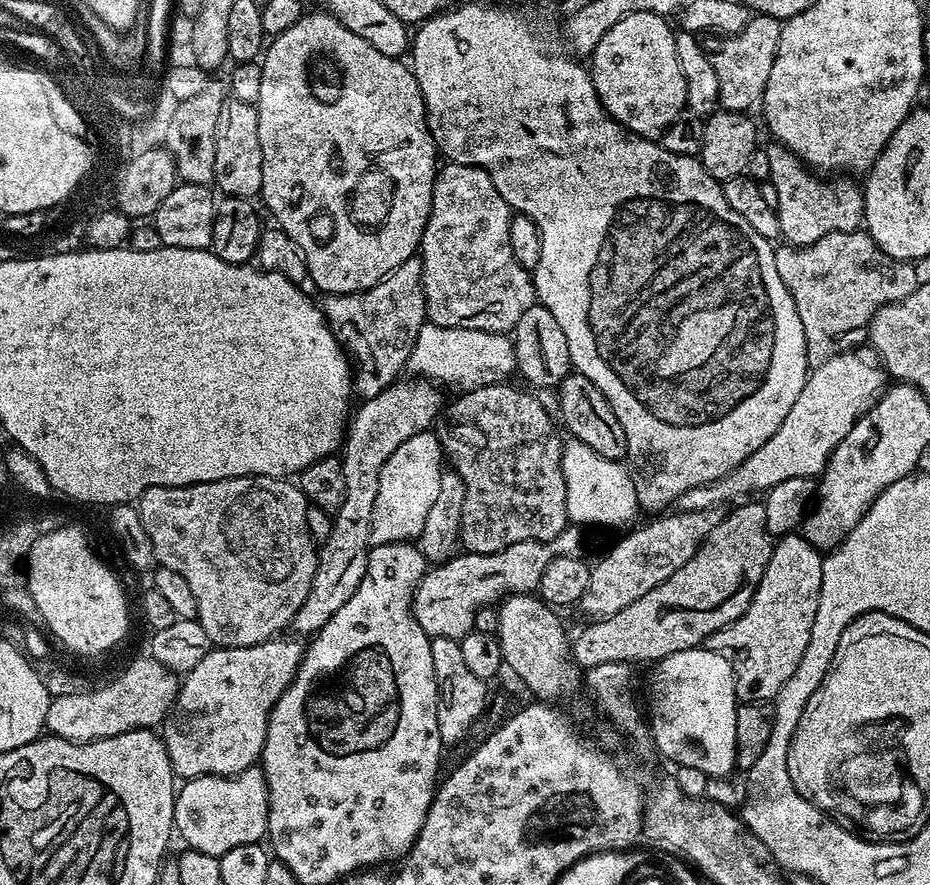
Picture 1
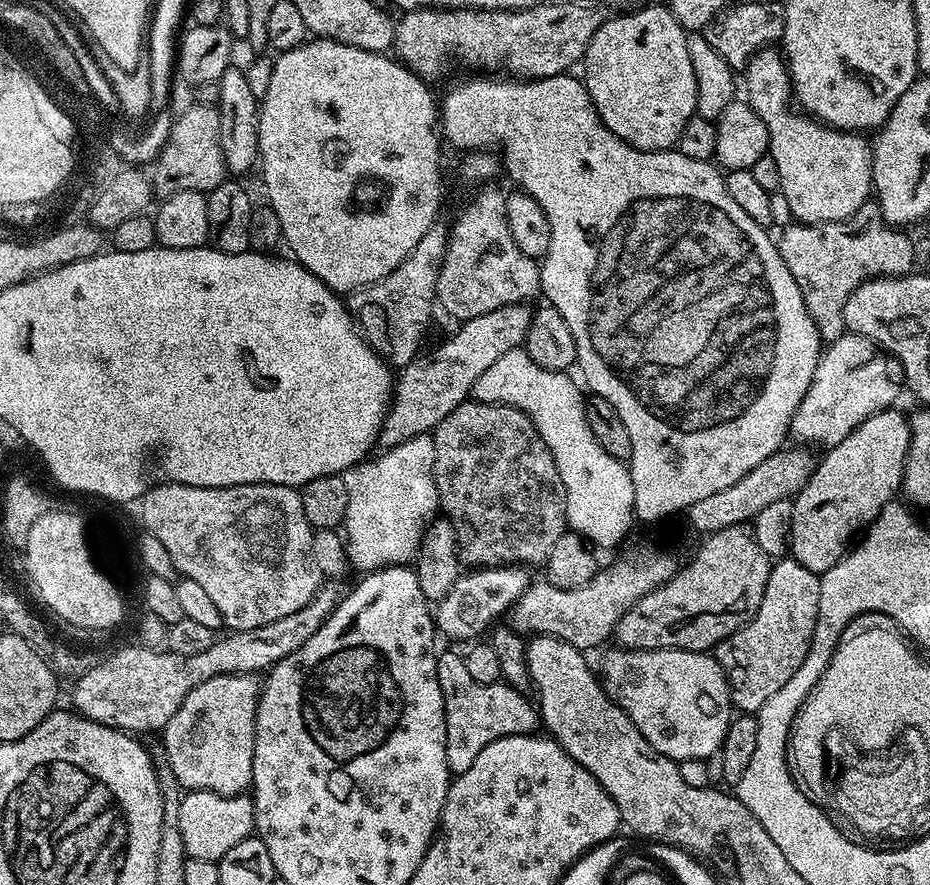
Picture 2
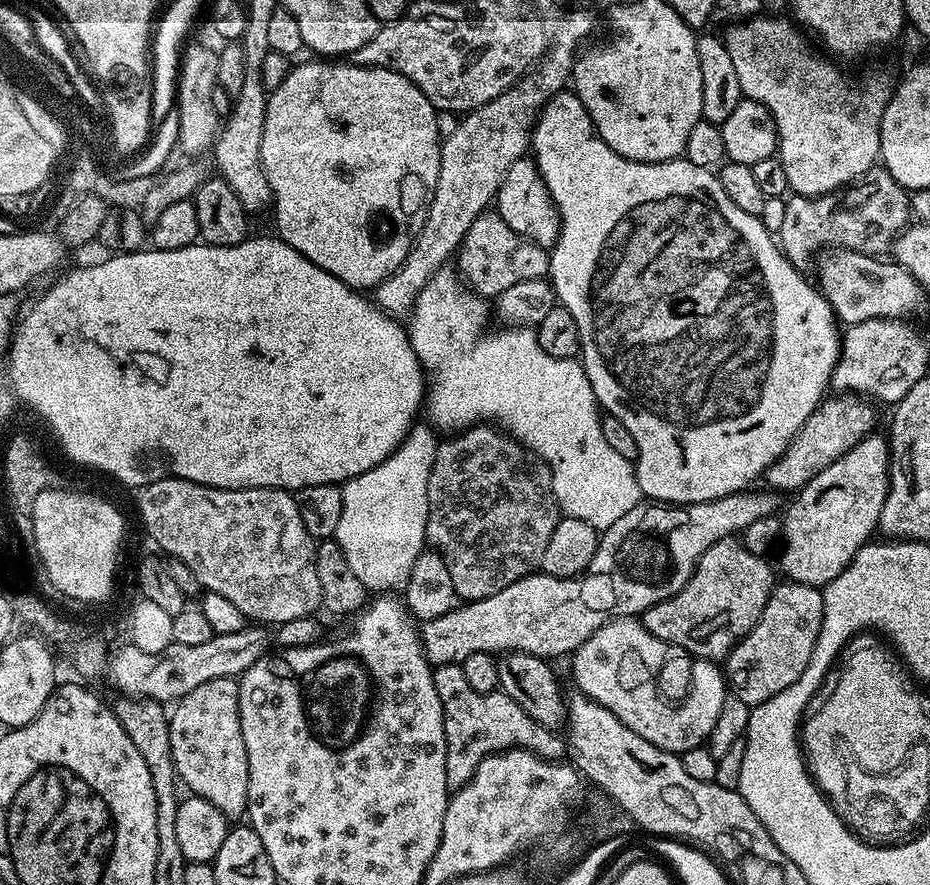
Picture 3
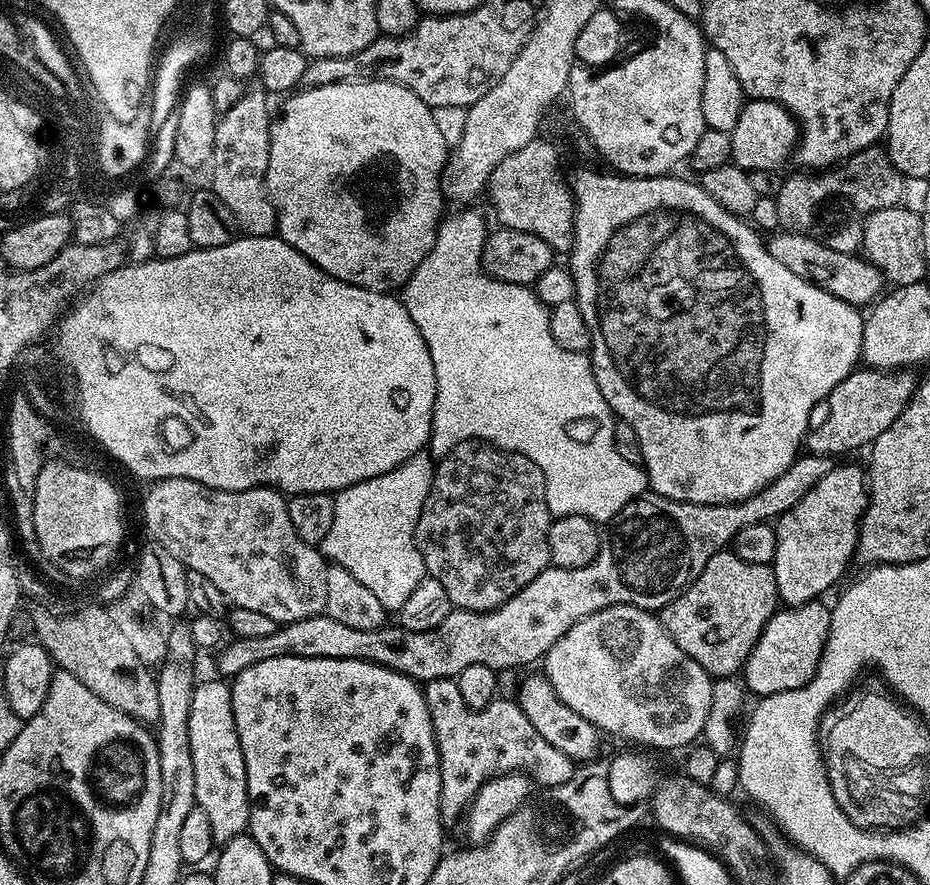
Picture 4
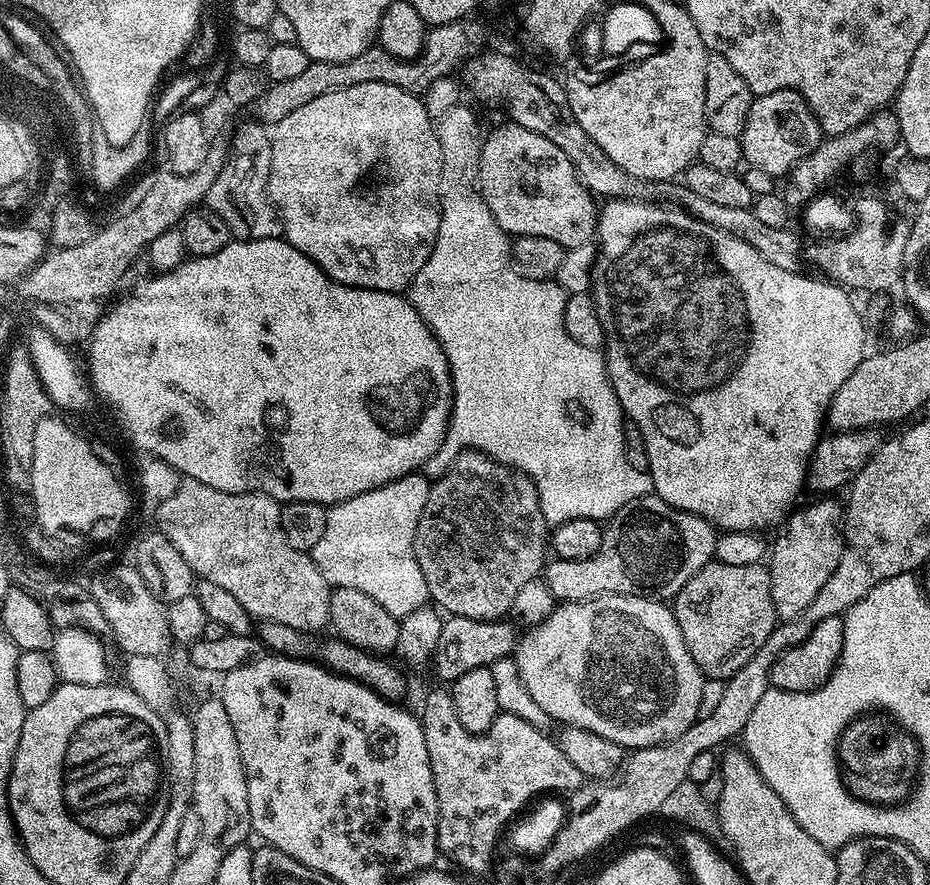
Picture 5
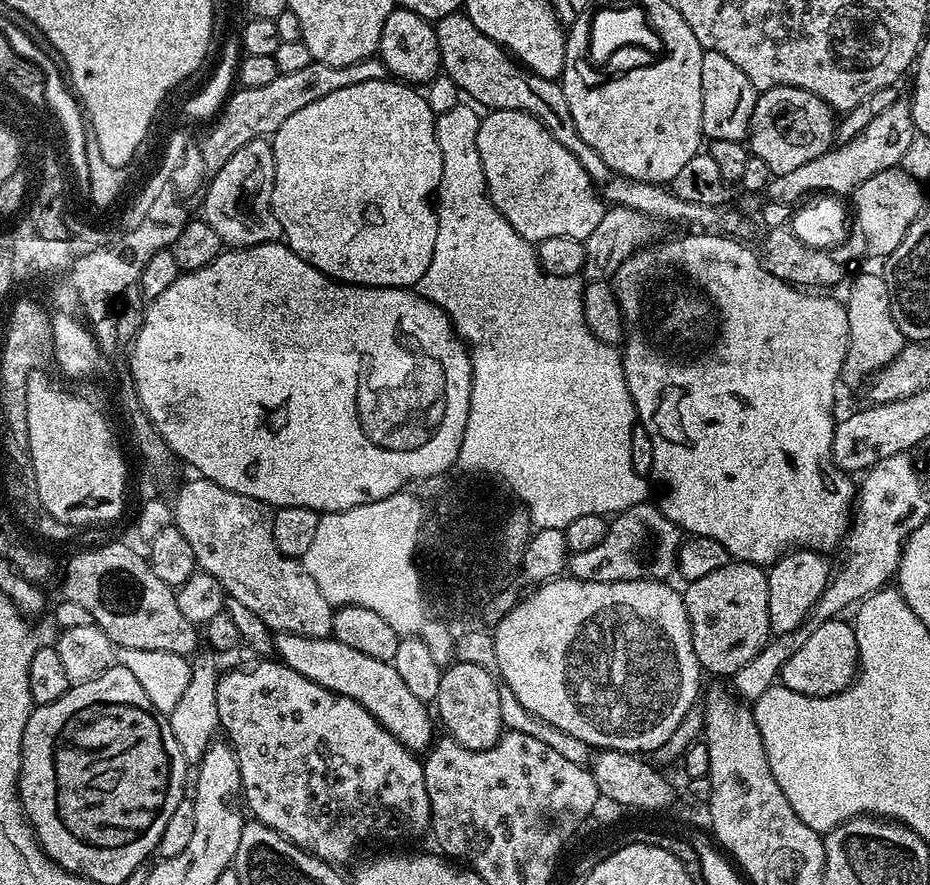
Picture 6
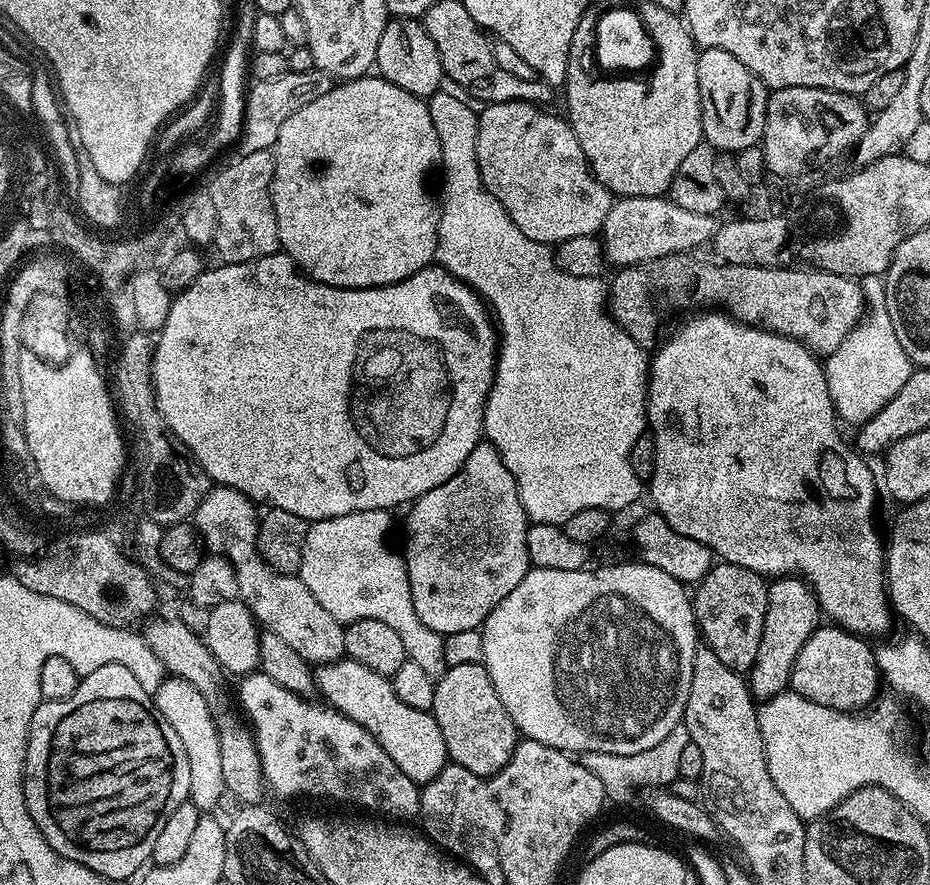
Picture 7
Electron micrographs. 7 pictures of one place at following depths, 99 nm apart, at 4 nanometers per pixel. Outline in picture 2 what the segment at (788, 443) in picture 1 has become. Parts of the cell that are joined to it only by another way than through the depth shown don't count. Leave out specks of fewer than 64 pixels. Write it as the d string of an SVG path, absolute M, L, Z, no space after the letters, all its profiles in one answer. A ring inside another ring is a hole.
M845 334L831 341L821 351L814 378L794 414L791 439L804 446L831 446L849 436L866 418L889 411L900 388L902 392L901 381L892 377L891 367L888 353L870 338Z

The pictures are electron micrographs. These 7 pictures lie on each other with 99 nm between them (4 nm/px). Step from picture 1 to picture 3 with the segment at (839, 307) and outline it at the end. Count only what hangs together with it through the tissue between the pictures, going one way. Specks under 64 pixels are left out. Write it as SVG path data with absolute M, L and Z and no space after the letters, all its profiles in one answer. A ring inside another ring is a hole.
M882 166L872 168L859 182L831 196L789 195L785 199L783 223L778 243L784 257L801 270L814 257L830 248L849 248L867 256L883 257L897 236L908 227L912 201L908 189L898 186Z

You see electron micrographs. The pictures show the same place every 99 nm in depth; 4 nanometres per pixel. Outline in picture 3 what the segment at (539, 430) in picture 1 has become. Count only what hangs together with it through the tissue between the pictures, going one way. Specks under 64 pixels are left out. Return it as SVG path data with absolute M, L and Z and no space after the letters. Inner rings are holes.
M487 423L473 424L470 428L465 428L455 434L449 435L448 440L441 439L436 446L436 457L434 466L430 470L428 479L428 521L426 522L426 540L435 551L446 562L450 570L450 579L454 581L454 590L461 601L481 600L490 598L498 594L498 590L506 590L510 582L518 582L522 578L533 575L540 568L542 554L546 554L546 546L550 542L550 537L554 534L554 526L562 518L562 513L552 485L552 475L546 466L546 462L541 456L536 456L528 447L513 436L496 426L489 426Z

